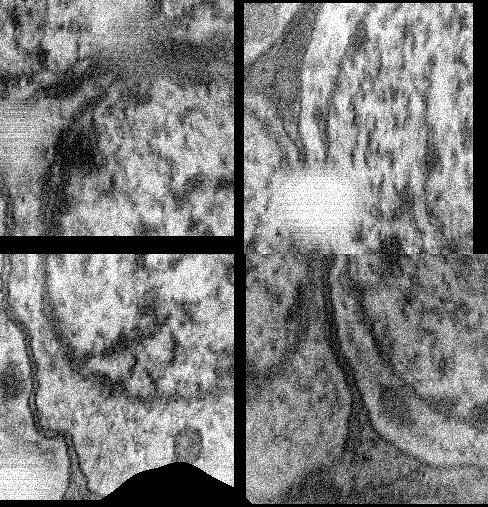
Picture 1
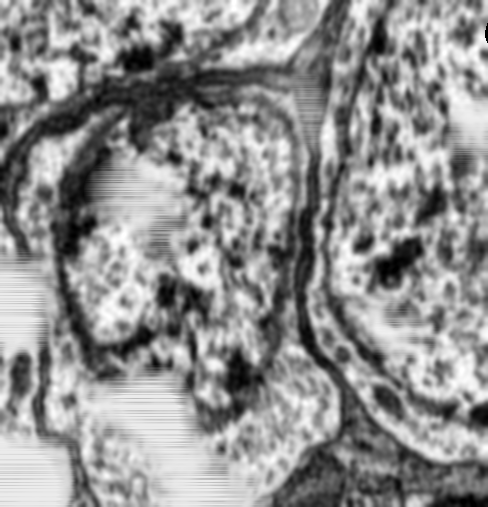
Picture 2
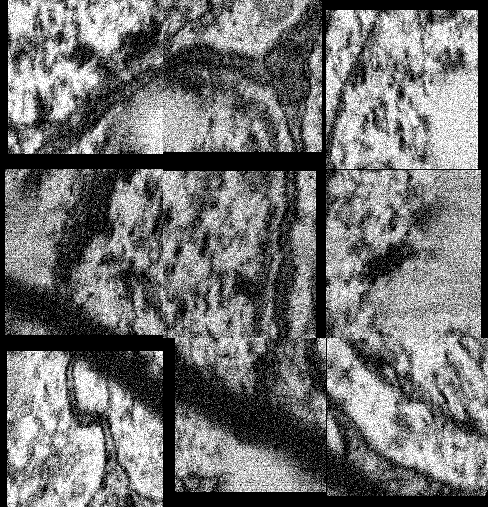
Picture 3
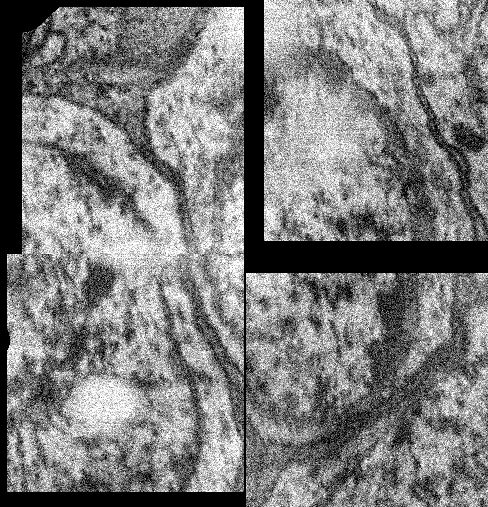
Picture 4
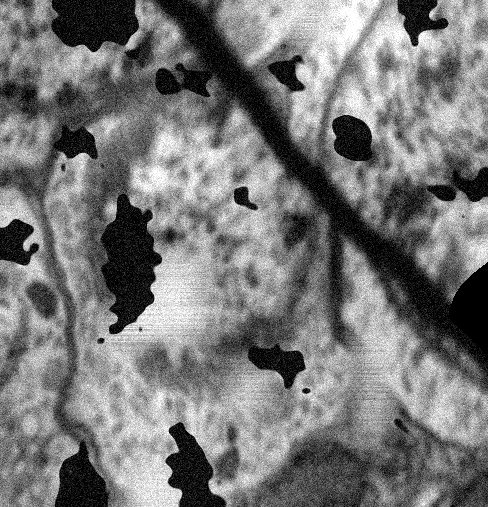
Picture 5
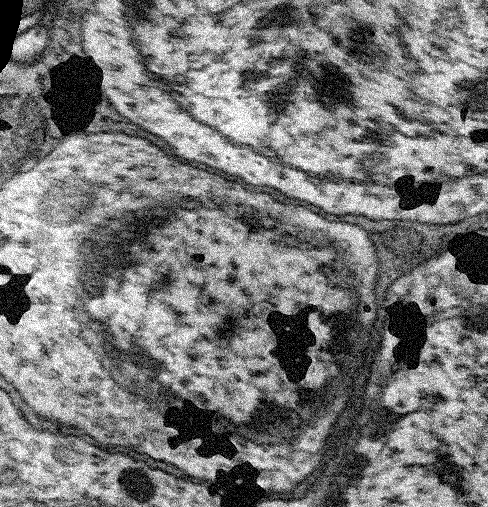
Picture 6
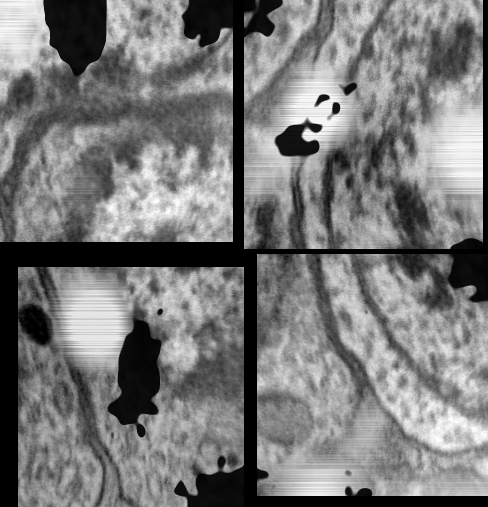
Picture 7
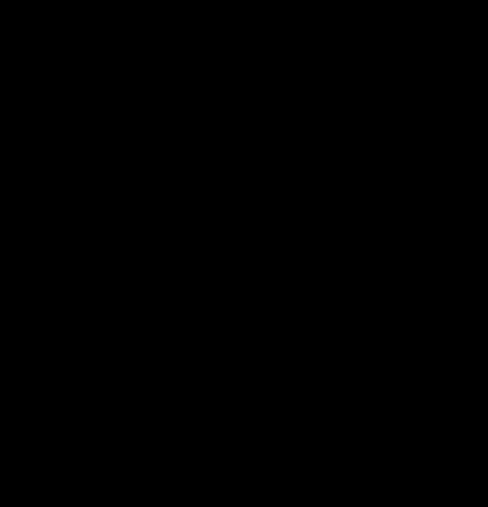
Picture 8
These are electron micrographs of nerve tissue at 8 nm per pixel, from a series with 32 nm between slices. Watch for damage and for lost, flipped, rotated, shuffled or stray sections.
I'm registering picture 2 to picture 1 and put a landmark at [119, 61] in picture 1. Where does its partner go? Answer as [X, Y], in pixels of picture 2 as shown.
[131, 89]

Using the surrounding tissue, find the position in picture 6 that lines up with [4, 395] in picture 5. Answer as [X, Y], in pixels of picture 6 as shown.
[40, 492]

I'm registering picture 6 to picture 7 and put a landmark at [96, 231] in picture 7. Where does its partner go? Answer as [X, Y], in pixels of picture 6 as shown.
[223, 398]

